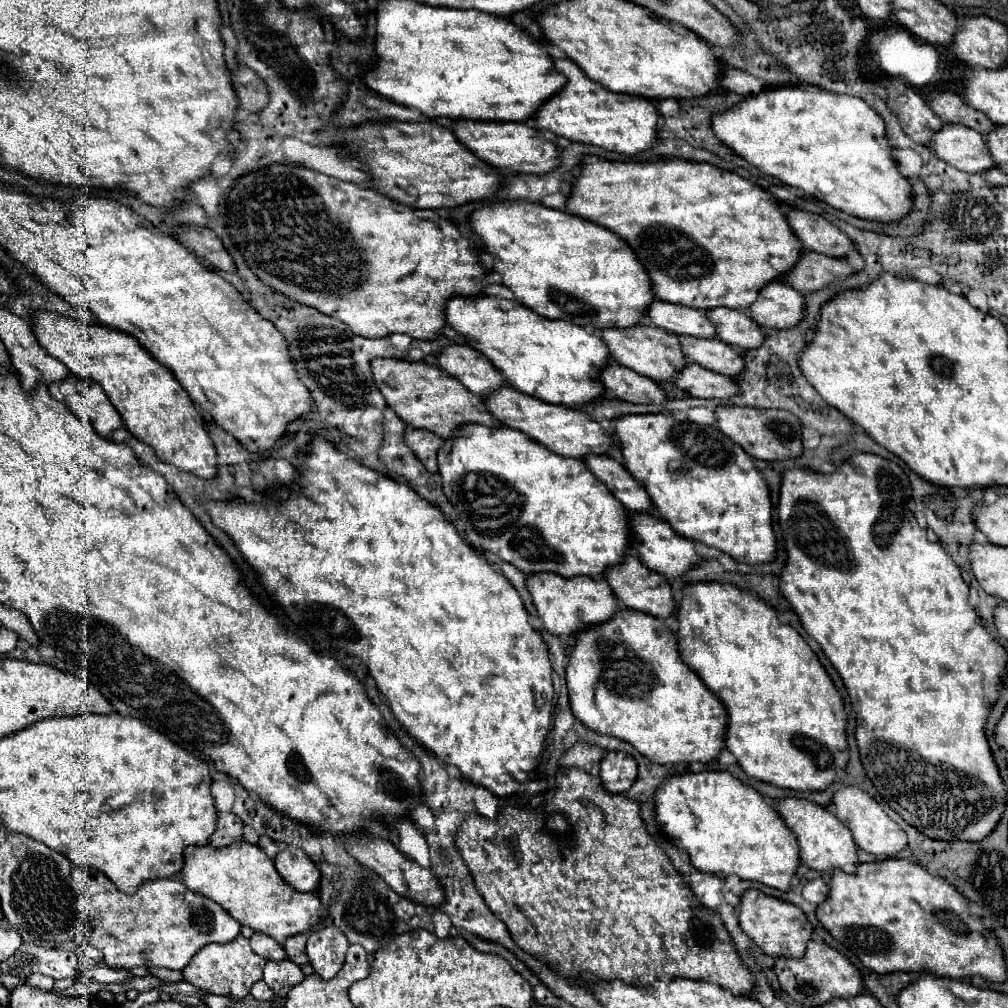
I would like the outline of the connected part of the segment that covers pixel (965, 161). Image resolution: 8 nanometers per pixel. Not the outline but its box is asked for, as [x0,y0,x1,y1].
[929,124,995,172]

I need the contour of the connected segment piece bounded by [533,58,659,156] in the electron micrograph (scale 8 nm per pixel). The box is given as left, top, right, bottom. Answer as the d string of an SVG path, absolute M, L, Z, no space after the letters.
M557 58L553 60L553 64L557 72L567 78L567 84L555 96L543 102L533 114L533 120L539 130L551 130L555 136L567 138L571 142L585 142L629 156L647 150L655 144L659 114L651 100L609 92L601 84L589 80L585 72L581 72L581 68L573 64L573 60Z

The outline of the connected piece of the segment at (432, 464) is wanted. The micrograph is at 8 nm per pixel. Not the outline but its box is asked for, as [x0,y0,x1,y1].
[405,428,441,472]

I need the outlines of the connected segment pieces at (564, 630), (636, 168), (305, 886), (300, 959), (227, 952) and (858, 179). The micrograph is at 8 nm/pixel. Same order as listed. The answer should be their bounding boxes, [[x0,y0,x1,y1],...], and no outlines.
[[525,572,619,636],[565,156,801,308],[275,848,321,892],[283,934,309,966],[183,936,265,998],[711,86,911,222]]

